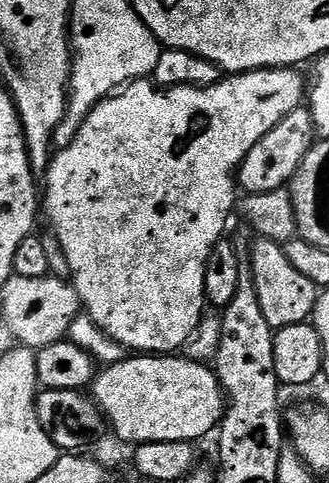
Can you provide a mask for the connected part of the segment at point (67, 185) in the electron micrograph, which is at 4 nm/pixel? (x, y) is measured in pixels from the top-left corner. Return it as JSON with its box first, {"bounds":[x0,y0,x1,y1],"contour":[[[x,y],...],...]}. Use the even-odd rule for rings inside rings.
{"bounds":[41,67,305,355],"contour":[[[273,67],[273,68],[271,68],[271,70],[269,70],[269,71],[247,71],[247,72],[245,72],[245,73],[244,73],[244,74],[243,74],[243,75],[233,75],[233,74],[228,74],[228,75],[227,75],[227,76],[226,76],[226,77],[224,77],[224,78],[222,78],[222,79],[220,79],[220,80],[219,80],[219,82],[217,82],[217,83],[214,83],[214,84],[213,84],[213,85],[209,85],[209,86],[208,86],[208,87],[169,87],[169,88],[166,88],[166,89],[164,89],[164,88],[162,88],[162,87],[160,87],[160,86],[158,86],[158,85],[156,85],[156,84],[155,84],[155,83],[154,83],[154,82],[152,82],[152,80],[151,80],[151,79],[150,79],[150,78],[145,78],[145,79],[137,79],[137,80],[135,80],[135,82],[133,82],[133,83],[129,83],[129,84],[127,84],[127,86],[126,86],[126,87],[124,87],[124,88],[122,88],[122,89],[120,89],[120,90],[118,90],[118,91],[116,91],[116,92],[115,92],[115,94],[114,94],[114,95],[111,95],[111,96],[109,96],[109,98],[107,98],[107,99],[102,99],[102,101],[101,101],[101,102],[100,102],[100,103],[99,103],[99,104],[97,104],[97,105],[96,105],[96,107],[95,107],[95,108],[93,108],[93,109],[92,109],[92,110],[91,110],[91,112],[90,112],[90,113],[89,113],[89,117],[85,117],[85,121],[84,121],[84,122],[83,122],[83,124],[82,124],[82,125],[81,125],[81,129],[78,129],[78,131],[77,131],[77,135],[76,135],[76,137],[74,137],[74,138],[73,138],[73,141],[72,141],[72,142],[71,142],[71,144],[70,144],[70,145],[69,145],[69,147],[68,147],[68,148],[61,148],[61,149],[59,149],[59,150],[56,150],[56,151],[55,151],[55,152],[54,152],[54,154],[52,154],[52,157],[51,157],[51,161],[50,161],[50,163],[48,163],[48,165],[47,165],[47,170],[46,170],[46,172],[45,172],[45,178],[47,178],[47,195],[46,195],[46,191],[45,191],[45,194],[44,194],[44,195],[43,195],[43,196],[42,196],[42,199],[41,199],[41,203],[42,203],[42,206],[43,206],[43,207],[44,207],[44,208],[45,208],[45,215],[46,215],[46,211],[47,211],[47,219],[48,219],[48,221],[49,221],[49,222],[51,222],[51,227],[52,227],[52,228],[51,228],[51,227],[50,227],[50,230],[51,230],[51,231],[52,231],[52,232],[53,232],[53,234],[54,234],[54,236],[55,236],[55,239],[56,239],[56,240],[57,240],[57,241],[61,241],[61,249],[65,249],[65,257],[69,257],[69,269],[70,269],[70,270],[71,270],[71,274],[72,274],[72,276],[73,276],[73,286],[74,286],[74,287],[75,287],[75,289],[76,289],[76,293],[78,293],[78,294],[79,294],[79,299],[80,299],[80,301],[81,301],[81,303],[82,303],[82,310],[83,310],[83,311],[84,311],[84,312],[85,312],[85,313],[86,313],[86,314],[87,314],[87,315],[88,315],[88,317],[90,317],[90,318],[91,318],[91,319],[92,319],[92,320],[93,320],[93,321],[94,321],[94,322],[95,322],[95,323],[96,323],[96,325],[97,325],[97,326],[99,326],[99,327],[100,327],[100,329],[101,329],[101,330],[102,330],[102,331],[103,331],[103,332],[104,332],[104,334],[106,334],[106,335],[108,335],[108,336],[109,336],[109,337],[110,337],[110,338],[111,338],[111,339],[112,339],[112,340],[113,340],[113,341],[115,341],[115,342],[117,342],[117,343],[119,343],[119,345],[120,345],[120,348],[123,348],[123,349],[126,349],[126,350],[127,350],[127,347],[128,347],[128,349],[129,349],[129,350],[128,350],[128,352],[131,352],[131,353],[150,353],[150,354],[152,354],[152,355],[166,355],[166,354],[168,354],[168,353],[175,353],[175,352],[178,352],[178,351],[179,351],[179,350],[180,350],[180,349],[183,349],[183,348],[186,348],[186,346],[187,346],[187,344],[188,344],[188,343],[190,343],[190,342],[191,342],[191,339],[192,339],[192,338],[193,338],[193,337],[194,337],[194,335],[195,335],[195,332],[196,332],[196,331],[198,331],[198,329],[199,329],[199,324],[200,324],[200,323],[202,323],[202,322],[203,322],[203,320],[204,320],[204,318],[205,318],[205,312],[203,312],[203,307],[204,307],[204,308],[206,308],[206,307],[207,307],[207,306],[208,306],[208,302],[207,302],[207,294],[206,294],[206,293],[205,293],[205,265],[206,265],[206,264],[207,264],[207,262],[208,262],[208,261],[209,261],[209,253],[213,253],[213,249],[214,249],[214,248],[215,248],[215,246],[217,246],[217,244],[219,244],[219,241],[220,241],[220,239],[222,239],[222,238],[224,238],[224,235],[225,235],[225,232],[226,232],[226,231],[223,231],[223,230],[225,230],[225,229],[226,229],[226,227],[227,227],[227,218],[229,218],[229,217],[230,217],[230,215],[231,215],[231,210],[232,210],[232,213],[233,213],[233,212],[234,212],[234,211],[235,211],[235,210],[236,210],[236,207],[237,207],[237,172],[238,172],[238,169],[239,169],[239,166],[241,166],[241,164],[243,164],[243,162],[244,162],[244,161],[245,161],[245,157],[249,157],[249,149],[253,149],[253,145],[257,145],[257,141],[261,141],[261,137],[265,137],[265,133],[269,133],[269,129],[273,129],[273,125],[277,125],[277,121],[281,121],[281,117],[289,117],[289,113],[293,113],[293,109],[297,109],[297,108],[298,108],[298,107],[299,107],[299,106],[300,106],[300,105],[301,105],[301,104],[302,104],[302,103],[303,103],[303,102],[304,102],[304,99],[305,99],[305,79],[304,79],[304,83],[303,83],[303,79],[302,79],[302,77],[301,77],[301,76],[299,76],[299,75],[298,75],[298,74],[299,74],[299,73],[300,73],[300,72],[299,72],[299,71],[298,71],[298,70],[296,70],[296,68],[294,68],[294,67]]]}

